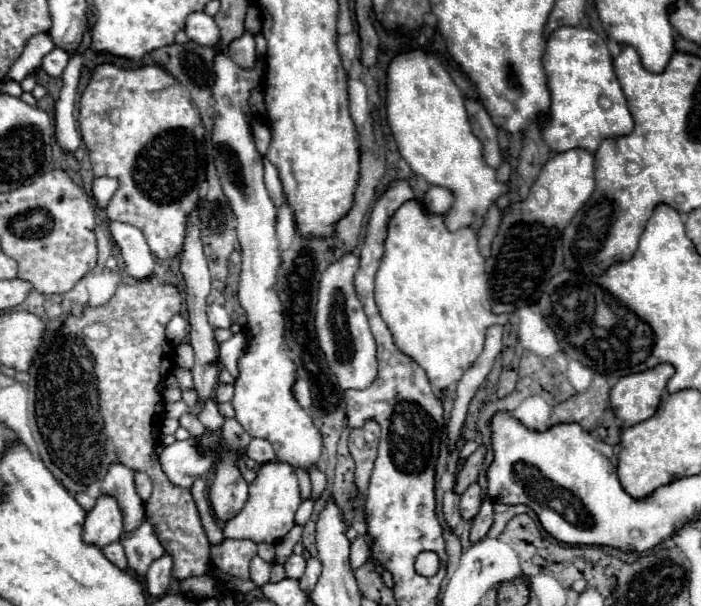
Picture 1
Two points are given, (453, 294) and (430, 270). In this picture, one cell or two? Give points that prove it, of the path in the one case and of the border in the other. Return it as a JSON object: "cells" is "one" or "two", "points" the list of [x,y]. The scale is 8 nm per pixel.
{"cells":"one","points":[[438,287]]}

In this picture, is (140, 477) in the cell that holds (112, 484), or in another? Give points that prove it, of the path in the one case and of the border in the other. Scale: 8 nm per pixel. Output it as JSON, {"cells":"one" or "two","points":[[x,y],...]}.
{"cells":"two","points":[[135,473],[134,486],[136,492],[138,493],[138,496],[142,499],[142,502],[145,503]]}

